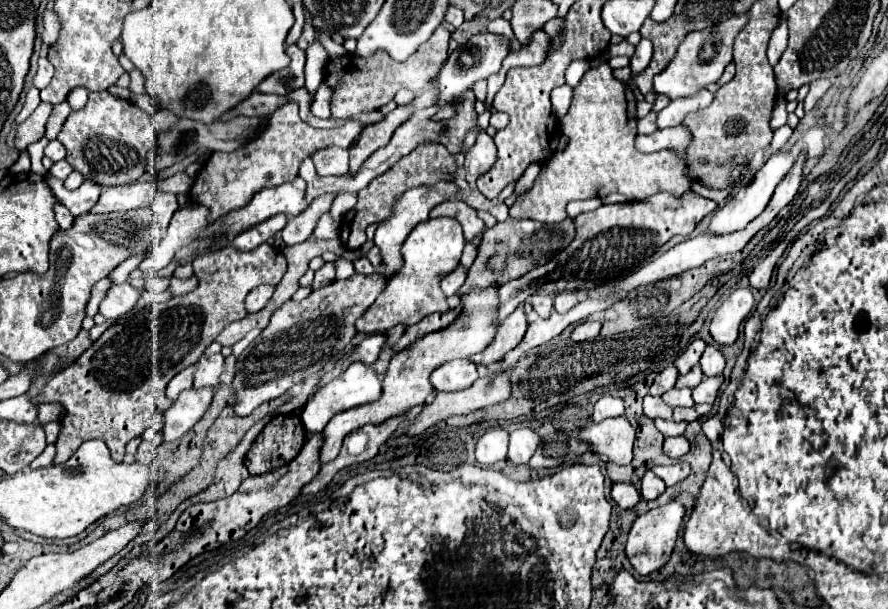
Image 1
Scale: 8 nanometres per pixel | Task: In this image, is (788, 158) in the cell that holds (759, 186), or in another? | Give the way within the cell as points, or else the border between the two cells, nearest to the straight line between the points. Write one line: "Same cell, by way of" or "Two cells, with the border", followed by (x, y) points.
Same cell, by way of (772, 173)

